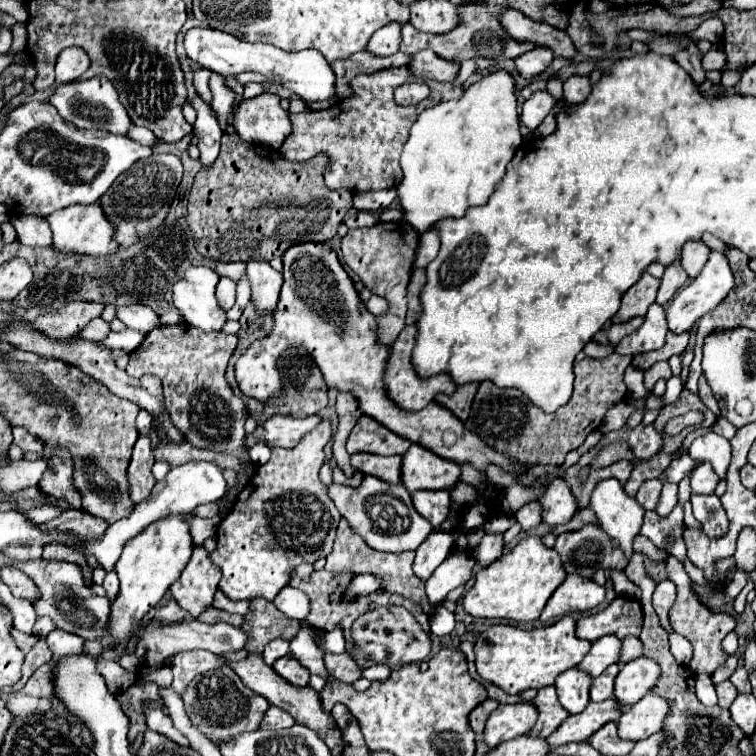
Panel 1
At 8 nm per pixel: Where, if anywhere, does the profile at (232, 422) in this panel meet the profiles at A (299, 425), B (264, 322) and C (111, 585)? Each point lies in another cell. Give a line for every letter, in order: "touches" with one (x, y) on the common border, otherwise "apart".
A: touches (245, 443)
B: touches (235, 348)
C: apart

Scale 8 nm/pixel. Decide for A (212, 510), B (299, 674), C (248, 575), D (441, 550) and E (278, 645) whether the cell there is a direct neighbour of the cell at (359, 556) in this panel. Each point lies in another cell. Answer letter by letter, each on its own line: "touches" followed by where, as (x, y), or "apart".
A: apart
B: apart
C: touches (335, 537)
D: touches (414, 570)
E: apart

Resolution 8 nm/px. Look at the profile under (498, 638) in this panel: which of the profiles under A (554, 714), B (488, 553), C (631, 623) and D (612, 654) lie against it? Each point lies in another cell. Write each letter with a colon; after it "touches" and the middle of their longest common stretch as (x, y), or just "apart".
A: touches (545, 685)
B: apart
C: touches (580, 637)
D: touches (586, 654)

